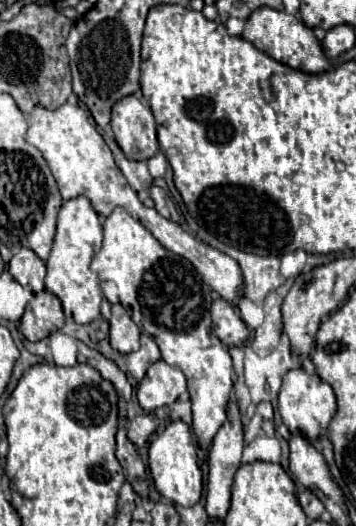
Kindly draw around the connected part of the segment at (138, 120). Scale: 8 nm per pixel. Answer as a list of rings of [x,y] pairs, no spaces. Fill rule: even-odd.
[[[134,95],[120,99],[112,109],[112,131],[128,159],[146,161],[160,153],[156,121],[150,107]]]

